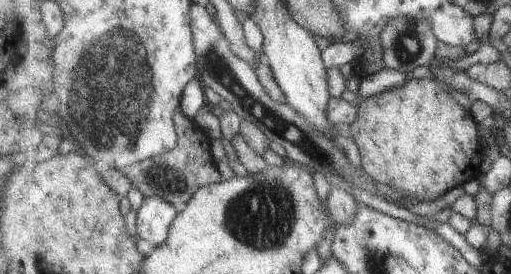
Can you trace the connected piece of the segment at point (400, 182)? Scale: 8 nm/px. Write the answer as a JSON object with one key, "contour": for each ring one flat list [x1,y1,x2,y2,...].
{"contour":[[414,75,403,87,362,100,359,109,360,118,350,129,363,159,362,167,375,181,428,202,483,174,485,148,478,135,479,123,476,123,470,109,462,107,435,80,427,77,419,79]]}

